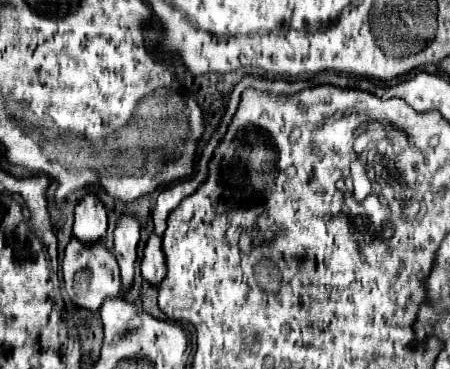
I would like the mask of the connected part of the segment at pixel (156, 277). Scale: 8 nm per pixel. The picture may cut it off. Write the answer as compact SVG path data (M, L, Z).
M150 233L144 255L140 261L142 277L154 285L158 285L164 279L164 253L162 253L162 239L156 233Z

